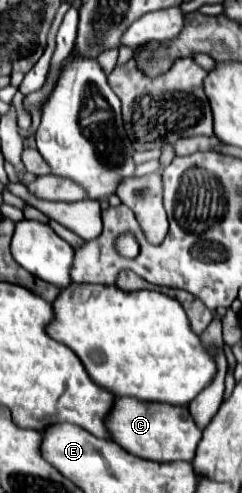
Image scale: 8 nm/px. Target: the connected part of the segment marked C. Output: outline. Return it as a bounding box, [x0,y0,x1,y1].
[105,398,201,462]

